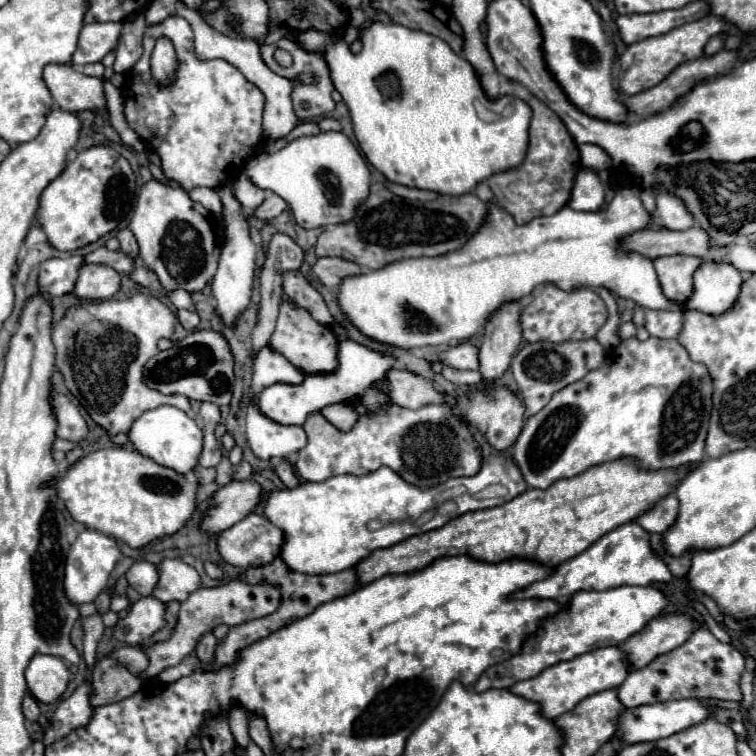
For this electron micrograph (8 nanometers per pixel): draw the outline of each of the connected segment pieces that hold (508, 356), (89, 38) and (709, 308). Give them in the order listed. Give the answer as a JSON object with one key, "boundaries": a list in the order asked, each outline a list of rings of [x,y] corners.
{"boundaries":[[[[505,304],[499,308],[485,328],[479,348],[479,372],[487,384],[501,378],[521,344],[521,328],[517,328],[519,304]]],[[[95,22],[95,24],[87,24],[83,26],[81,34],[79,34],[79,44],[77,50],[71,58],[73,66],[85,66],[89,62],[101,62],[101,58],[115,50],[117,46],[117,38],[121,32],[121,22]]],[[[703,260],[693,274],[693,282],[693,294],[685,302],[685,308],[721,314],[725,308],[733,306],[733,300],[737,300],[743,280],[739,270],[729,262]]]]}

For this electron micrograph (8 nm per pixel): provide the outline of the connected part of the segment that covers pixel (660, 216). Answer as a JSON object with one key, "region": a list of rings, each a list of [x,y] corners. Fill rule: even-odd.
{"region":[[[657,192],[657,208],[651,218],[655,224],[675,232],[695,226],[689,212],[685,212],[685,204],[681,204],[681,200],[673,200],[673,196],[665,196],[665,192]]]}

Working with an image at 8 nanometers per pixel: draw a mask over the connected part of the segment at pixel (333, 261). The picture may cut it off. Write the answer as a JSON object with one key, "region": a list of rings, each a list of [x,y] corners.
{"region":[[[317,258],[311,270],[329,288],[337,288],[337,284],[345,276],[361,272],[357,264],[349,264],[349,260],[341,260],[341,258]]]}

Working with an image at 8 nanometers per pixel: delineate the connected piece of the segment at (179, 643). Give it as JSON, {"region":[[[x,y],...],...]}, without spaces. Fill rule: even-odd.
{"region":[[[231,580],[229,584],[215,586],[215,588],[195,590],[185,602],[181,602],[177,624],[171,632],[171,638],[165,640],[165,642],[155,642],[155,644],[141,646],[143,654],[149,658],[149,666],[147,666],[147,670],[143,670],[139,674],[139,678],[151,680],[159,672],[163,672],[165,668],[177,666],[187,654],[191,654],[195,650],[195,644],[201,638],[201,634],[213,630],[219,624],[237,626],[237,624],[243,624],[245,620],[261,618],[261,616],[267,616],[267,614],[275,612],[277,604],[279,604],[279,598],[281,596],[277,596],[277,588],[269,588],[269,584],[249,586],[249,584],[241,584],[241,580]]]}

